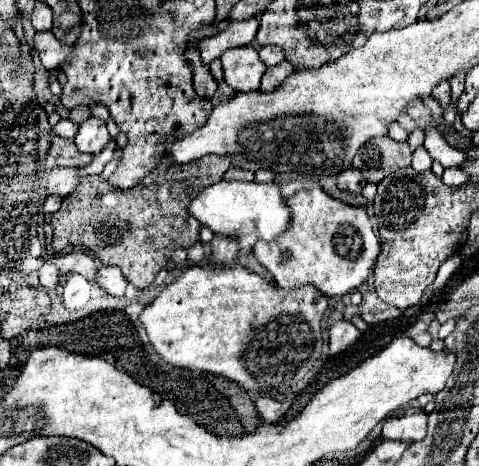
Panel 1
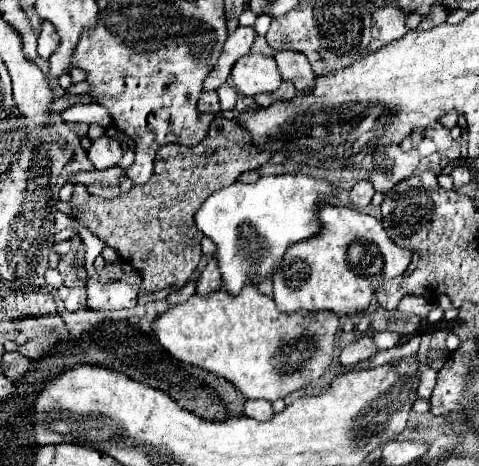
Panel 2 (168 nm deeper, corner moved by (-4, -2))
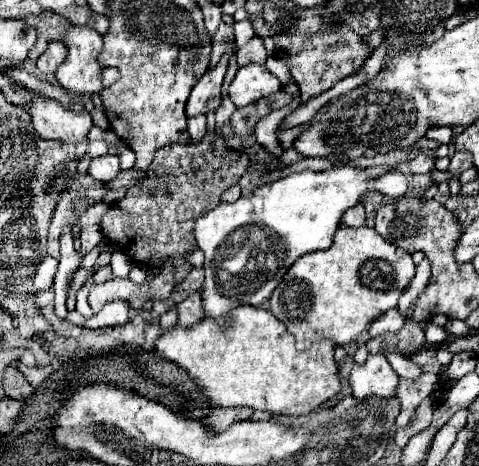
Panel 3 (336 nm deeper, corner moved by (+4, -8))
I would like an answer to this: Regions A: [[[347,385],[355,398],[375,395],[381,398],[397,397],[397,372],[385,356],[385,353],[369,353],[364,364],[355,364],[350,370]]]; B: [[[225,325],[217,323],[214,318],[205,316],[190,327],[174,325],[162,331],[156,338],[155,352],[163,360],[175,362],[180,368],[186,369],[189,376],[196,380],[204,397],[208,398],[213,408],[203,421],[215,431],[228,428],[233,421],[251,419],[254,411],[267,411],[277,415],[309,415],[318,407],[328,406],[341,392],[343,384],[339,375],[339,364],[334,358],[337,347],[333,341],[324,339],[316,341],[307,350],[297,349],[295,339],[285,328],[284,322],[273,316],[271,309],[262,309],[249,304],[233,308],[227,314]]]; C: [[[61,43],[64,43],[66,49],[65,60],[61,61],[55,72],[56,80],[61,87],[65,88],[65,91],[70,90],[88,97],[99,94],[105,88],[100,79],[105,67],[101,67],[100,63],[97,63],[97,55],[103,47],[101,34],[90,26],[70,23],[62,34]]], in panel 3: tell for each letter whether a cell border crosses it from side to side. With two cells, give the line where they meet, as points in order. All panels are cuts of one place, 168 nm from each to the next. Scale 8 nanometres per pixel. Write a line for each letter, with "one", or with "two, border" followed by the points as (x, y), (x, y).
A: one
B: two, border (213, 407), (248, 406), (254, 410)
C: one

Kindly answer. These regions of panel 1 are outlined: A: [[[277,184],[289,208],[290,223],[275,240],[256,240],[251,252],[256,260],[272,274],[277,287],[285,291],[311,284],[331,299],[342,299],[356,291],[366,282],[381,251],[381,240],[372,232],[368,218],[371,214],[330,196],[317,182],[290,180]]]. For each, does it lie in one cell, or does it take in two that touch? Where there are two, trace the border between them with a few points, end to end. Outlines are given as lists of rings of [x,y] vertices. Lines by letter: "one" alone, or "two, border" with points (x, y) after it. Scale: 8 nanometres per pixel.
A: one

